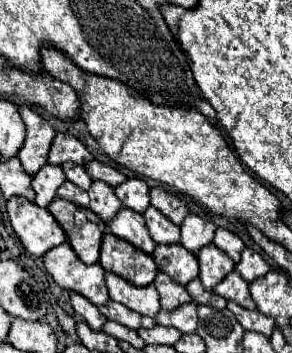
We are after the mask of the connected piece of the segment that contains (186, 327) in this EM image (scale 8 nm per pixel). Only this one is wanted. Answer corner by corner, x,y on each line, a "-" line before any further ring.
189,302
189,304
183,304
181,308
173,310
173,312
159,312
155,316
155,322
157,324
163,324
163,326
173,326
177,330
181,330
183,334
193,334
197,330
197,304
195,302

